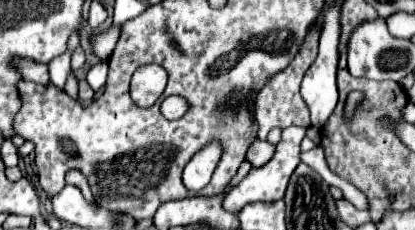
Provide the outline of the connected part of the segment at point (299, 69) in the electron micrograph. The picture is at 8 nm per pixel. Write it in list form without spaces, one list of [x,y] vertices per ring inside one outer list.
[[[316,23],[310,27],[310,33],[300,49],[300,53],[294,57],[292,65],[288,65],[282,73],[278,73],[274,79],[270,79],[270,83],[266,83],[266,87],[256,95],[256,121],[260,125],[258,129],[258,139],[266,139],[268,131],[278,127],[278,129],[286,129],[290,126],[302,126],[308,128],[311,126],[309,109],[300,94],[300,86],[304,73],[308,71],[308,67],[314,63],[318,54],[319,31]]]

